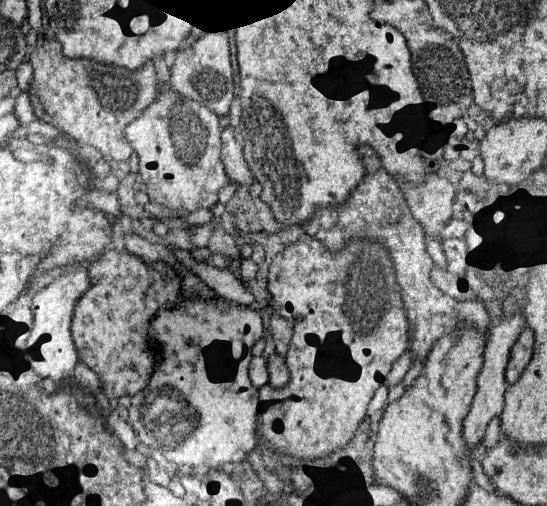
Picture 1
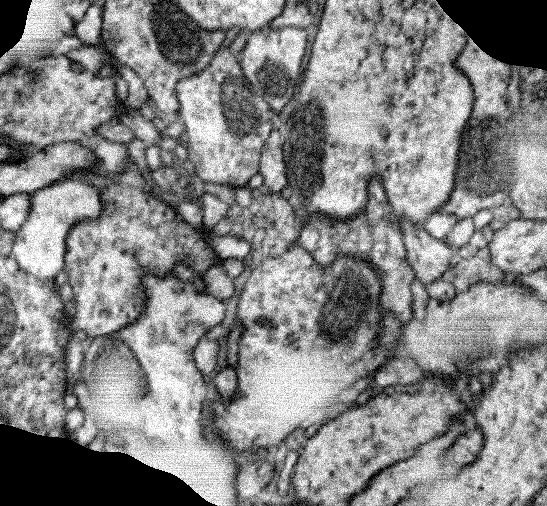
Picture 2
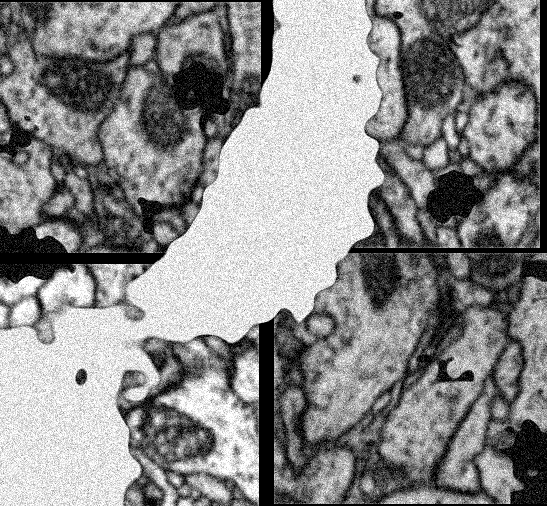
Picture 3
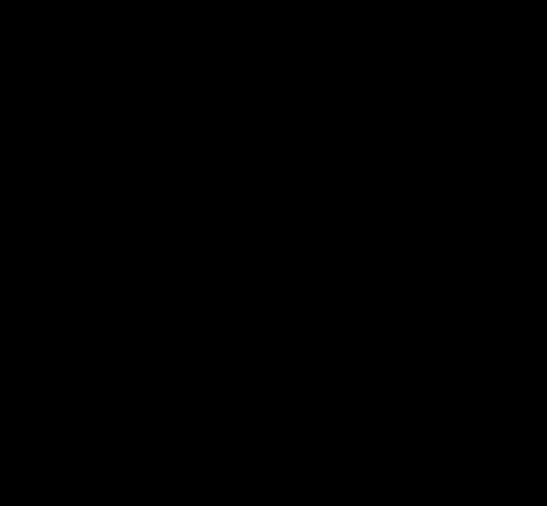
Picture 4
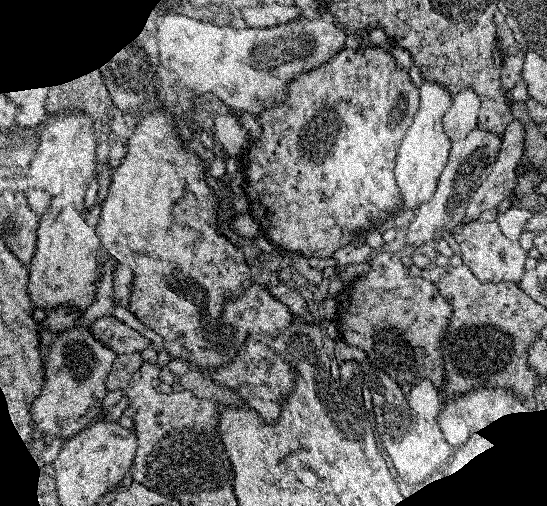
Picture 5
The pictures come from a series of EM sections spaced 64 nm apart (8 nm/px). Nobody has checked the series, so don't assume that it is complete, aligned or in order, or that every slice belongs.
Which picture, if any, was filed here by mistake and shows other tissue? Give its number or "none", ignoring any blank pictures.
none

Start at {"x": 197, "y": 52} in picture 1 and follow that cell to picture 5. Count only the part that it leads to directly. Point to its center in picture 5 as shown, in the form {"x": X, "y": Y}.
{"x": 410, "y": 436}

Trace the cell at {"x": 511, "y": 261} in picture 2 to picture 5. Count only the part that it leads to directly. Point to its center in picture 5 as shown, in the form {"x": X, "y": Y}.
{"x": 94, "y": 459}

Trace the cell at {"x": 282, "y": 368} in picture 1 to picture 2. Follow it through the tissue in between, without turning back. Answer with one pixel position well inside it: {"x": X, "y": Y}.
{"x": 226, "y": 383}

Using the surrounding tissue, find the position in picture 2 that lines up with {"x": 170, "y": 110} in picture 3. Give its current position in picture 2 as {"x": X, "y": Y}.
{"x": 244, "y": 98}

